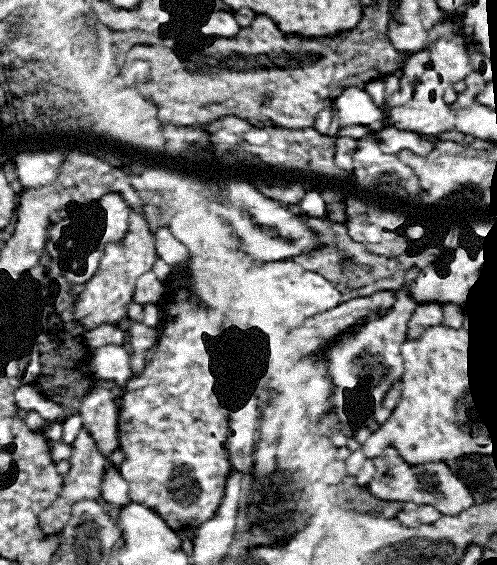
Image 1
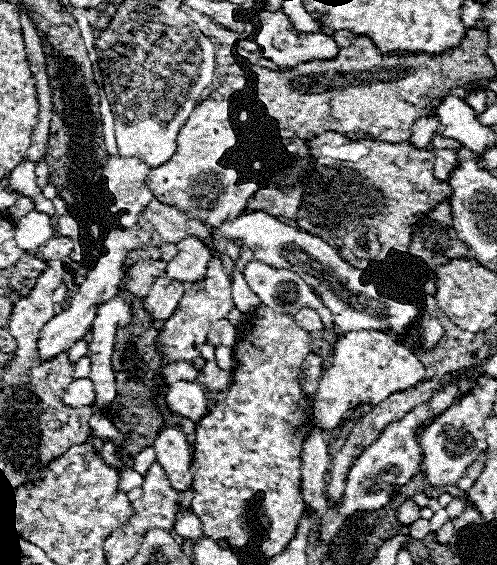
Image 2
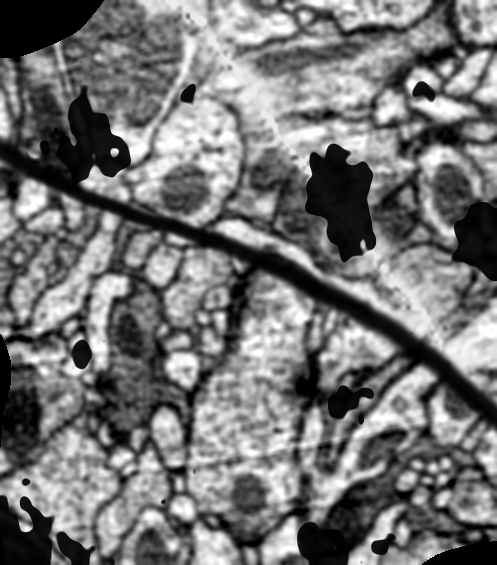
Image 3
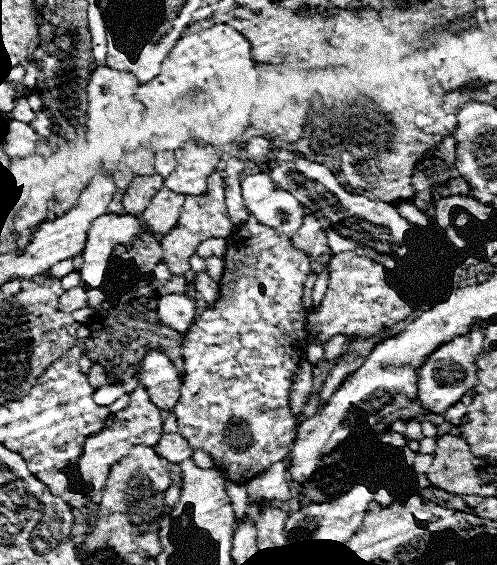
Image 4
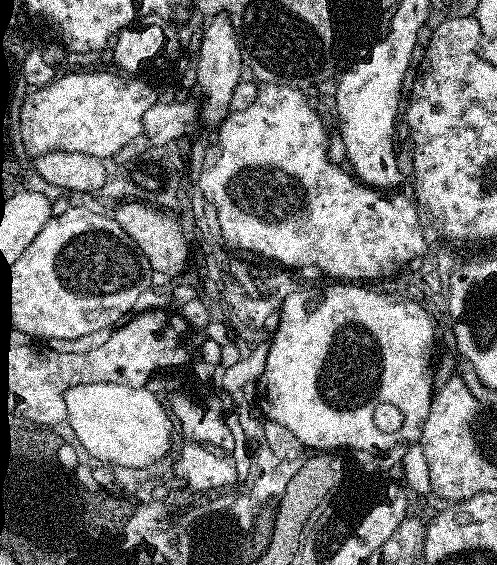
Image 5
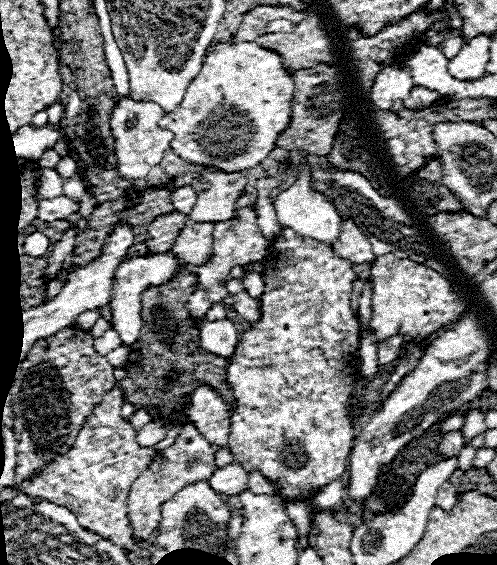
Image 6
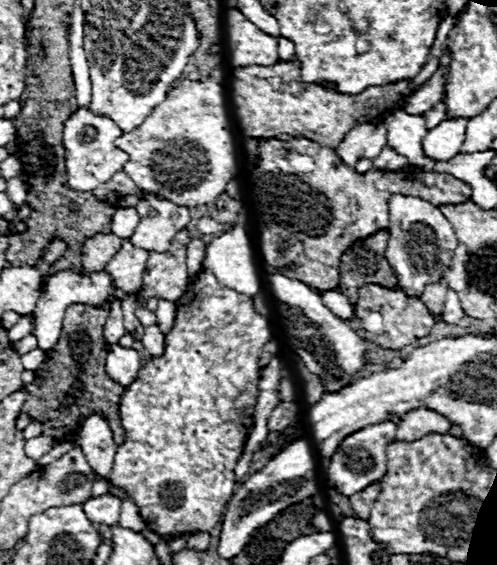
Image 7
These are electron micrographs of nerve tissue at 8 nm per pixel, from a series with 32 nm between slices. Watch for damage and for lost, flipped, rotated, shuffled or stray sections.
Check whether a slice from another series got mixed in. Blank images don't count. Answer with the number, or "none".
5

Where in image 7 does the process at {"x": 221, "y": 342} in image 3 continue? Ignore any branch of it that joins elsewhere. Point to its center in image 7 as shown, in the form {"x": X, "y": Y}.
{"x": 154, "y": 342}

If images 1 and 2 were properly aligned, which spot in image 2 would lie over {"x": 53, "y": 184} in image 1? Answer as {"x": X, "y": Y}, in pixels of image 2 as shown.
{"x": 133, "y": 227}

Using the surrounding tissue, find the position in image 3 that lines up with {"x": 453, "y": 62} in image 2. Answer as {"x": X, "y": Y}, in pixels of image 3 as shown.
{"x": 419, "y": 31}

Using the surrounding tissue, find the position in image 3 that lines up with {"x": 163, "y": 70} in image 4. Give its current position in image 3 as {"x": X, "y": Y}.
{"x": 151, "y": 151}

